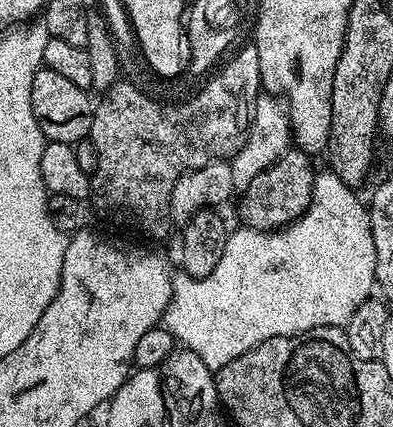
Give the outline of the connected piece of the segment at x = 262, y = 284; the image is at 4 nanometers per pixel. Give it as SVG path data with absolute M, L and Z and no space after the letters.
M319 172L314 178L310 205L297 221L272 233L238 227L227 236L224 255L212 275L189 277L184 272L175 272L174 295L162 314L161 324L179 346L200 355L206 366L215 371L273 337L291 337L329 325L345 326L352 311L371 300L370 292L376 289L376 243L372 243L370 211L367 202L358 196L335 173Z

